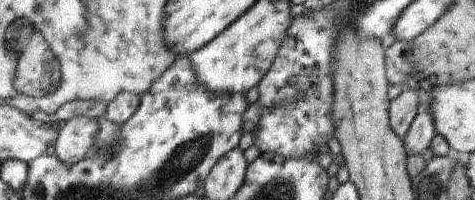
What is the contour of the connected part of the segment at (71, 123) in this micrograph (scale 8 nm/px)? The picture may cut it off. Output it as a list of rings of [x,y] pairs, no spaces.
[[[77,116],[70,119],[68,122],[63,123],[60,128],[60,133],[56,137],[56,143],[54,143],[54,155],[60,157],[60,161],[73,165],[83,161],[94,145],[94,139],[96,139],[96,133],[100,131],[100,125],[98,125],[98,119],[90,119],[90,117]]]

